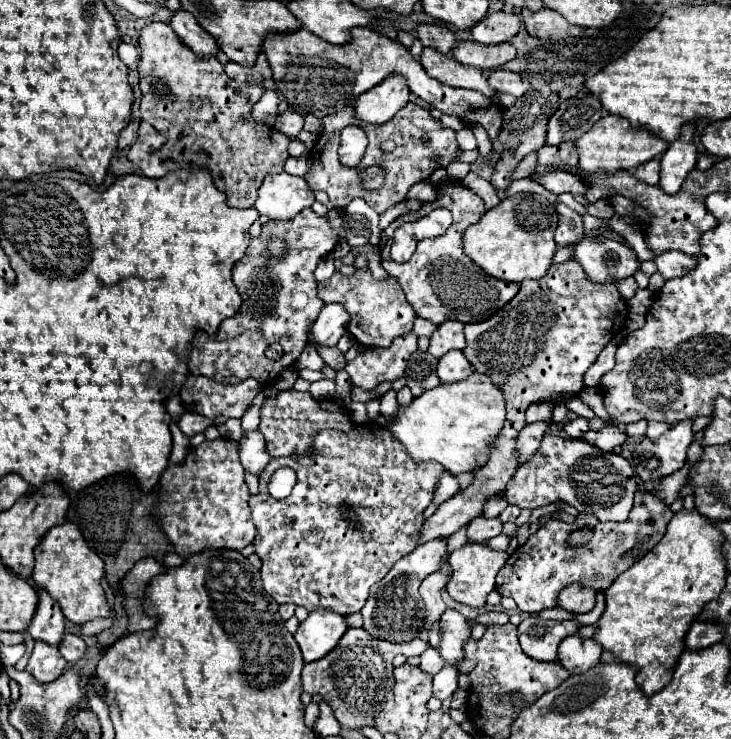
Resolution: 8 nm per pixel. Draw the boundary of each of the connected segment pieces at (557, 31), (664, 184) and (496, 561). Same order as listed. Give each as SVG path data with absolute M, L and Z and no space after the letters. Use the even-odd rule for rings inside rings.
M541 8L537 12L523 10L521 20L525 24L525 30L529 36L545 38L545 40L565 40L565 38L577 38L581 36L581 28L575 24L569 24L559 12Z
M689 126L683 128L679 140L675 140L661 160L661 180L659 186L667 194L677 194L687 174L697 164L697 148L693 146L693 132Z
M465 544L463 548L455 550L451 556L449 556L449 564L453 568L453 574L451 574L451 580L447 584L447 592L453 600L461 602L461 604L467 604L467 606L473 606L473 608L481 608L485 606L485 600L487 600L487 594L491 590L495 590L495 576L497 572L505 566L507 562L507 552L495 552L491 550L487 544Z

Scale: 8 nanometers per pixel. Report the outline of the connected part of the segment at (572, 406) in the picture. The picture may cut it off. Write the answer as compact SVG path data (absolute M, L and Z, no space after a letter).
M573 398L573 400L567 404L567 410L575 412L577 416L583 416L583 418L587 418L587 420L595 418L595 412L593 412L581 398Z

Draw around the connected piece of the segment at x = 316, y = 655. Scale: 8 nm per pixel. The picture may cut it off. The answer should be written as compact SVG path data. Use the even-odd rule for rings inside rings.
M317 608L309 612L307 620L299 624L295 640L303 652L305 662L319 660L327 656L347 632L347 620L341 614L335 614L327 608Z

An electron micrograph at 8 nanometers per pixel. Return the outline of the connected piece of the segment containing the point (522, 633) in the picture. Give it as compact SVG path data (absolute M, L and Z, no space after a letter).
M525 616L523 622L519 624L519 644L523 648L523 652L539 662L553 662L557 660L557 646L565 636L571 636L571 624L575 620L567 620L567 622L555 622L555 620L543 620L539 616Z

